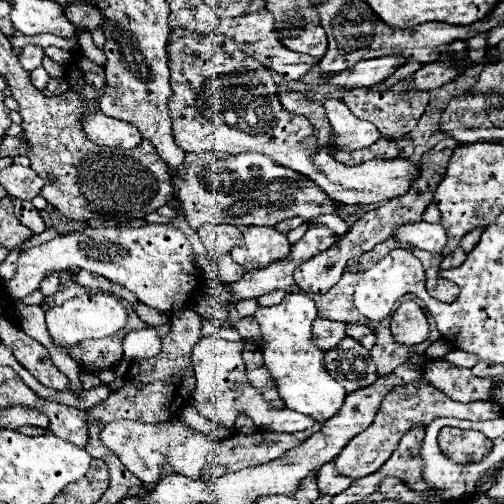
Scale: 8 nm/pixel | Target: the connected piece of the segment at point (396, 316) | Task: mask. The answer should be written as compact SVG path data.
M402 302L392 314L394 340L405 345L415 345L428 339L429 324L424 310L416 302Z

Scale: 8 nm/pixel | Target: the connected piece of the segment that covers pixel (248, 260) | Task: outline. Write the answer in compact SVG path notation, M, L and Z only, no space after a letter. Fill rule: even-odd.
M248 226L242 228L244 246L232 250L232 260L250 268L266 268L272 262L284 260L290 254L290 242L286 234L278 232L276 228L262 228L262 226Z

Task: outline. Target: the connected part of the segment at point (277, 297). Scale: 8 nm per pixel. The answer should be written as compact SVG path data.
M270 292L270 294L260 296L256 302L258 302L258 306L276 306L282 302L284 296L286 296L286 292Z

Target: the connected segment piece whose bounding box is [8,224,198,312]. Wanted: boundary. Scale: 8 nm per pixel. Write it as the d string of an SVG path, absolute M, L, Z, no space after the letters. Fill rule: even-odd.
M146 224L140 228L86 228L84 232L70 232L64 234L60 238L48 240L24 254L20 254L18 258L18 272L14 274L14 278L8 280L8 294L14 298L24 298L28 294L32 294L34 290L38 290L40 280L48 274L48 272L58 272L58 270L90 270L94 274L106 276L108 280L128 288L130 292L134 292L138 296L138 300L150 308L156 308L160 312L176 312L184 306L188 306L194 300L194 292L196 292L196 266L194 266L194 250L188 242L188 238L182 234L182 230L178 230L172 224Z

